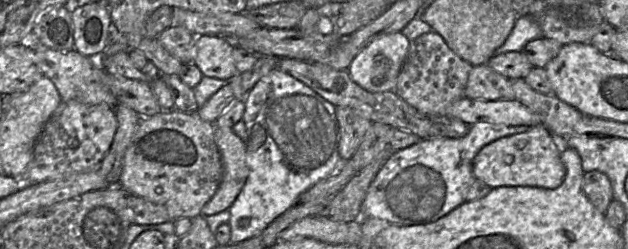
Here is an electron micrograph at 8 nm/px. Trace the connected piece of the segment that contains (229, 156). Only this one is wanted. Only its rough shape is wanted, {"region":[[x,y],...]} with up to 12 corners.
{"region":[[214,125],[223,177],[201,209],[229,209],[248,177],[246,143]]}

